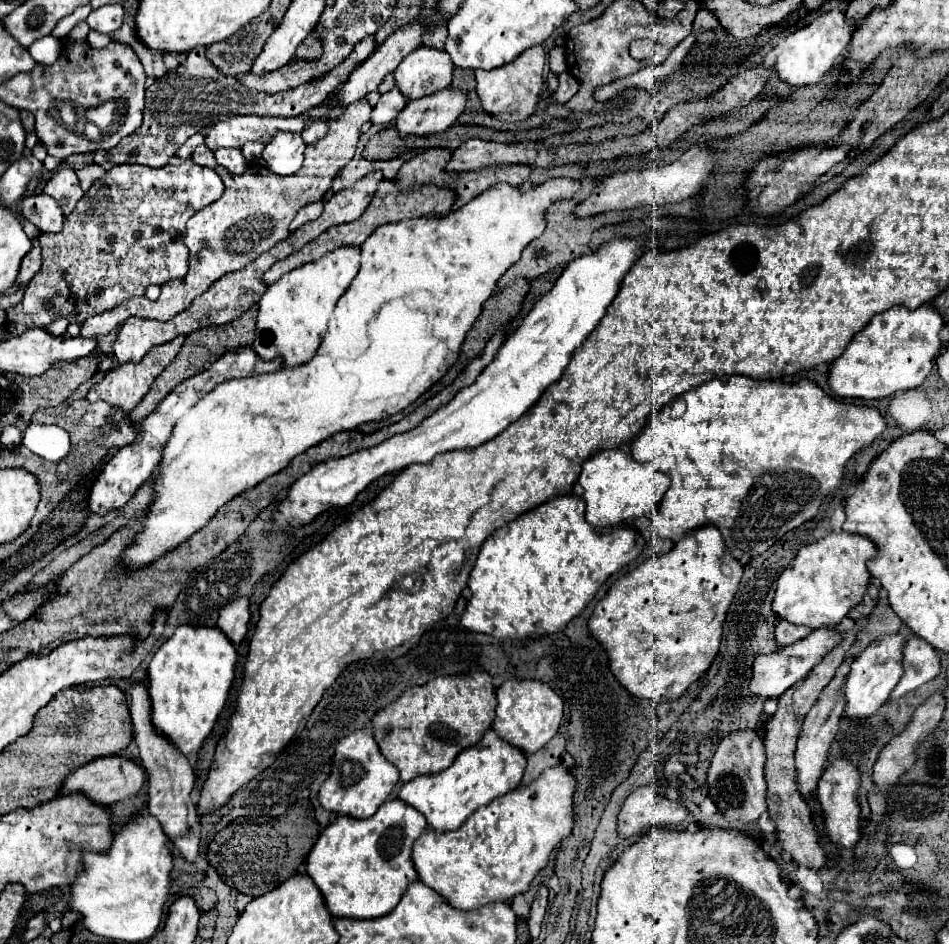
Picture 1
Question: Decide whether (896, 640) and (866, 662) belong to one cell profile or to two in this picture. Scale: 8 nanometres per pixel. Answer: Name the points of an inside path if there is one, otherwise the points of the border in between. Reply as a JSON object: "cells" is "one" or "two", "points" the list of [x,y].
{"cells":"one","points":[[883,646],[865,660]]}

